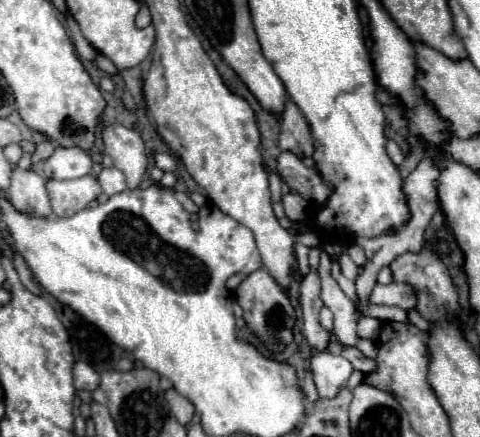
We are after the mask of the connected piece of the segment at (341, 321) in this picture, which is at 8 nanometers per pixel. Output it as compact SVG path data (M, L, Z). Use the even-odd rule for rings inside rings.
M318 245L320 249L320 267L318 267L318 275L320 275L320 283L322 283L322 301L324 305L334 313L334 329L332 333L336 335L336 339L340 341L342 347L354 347L358 341L358 333L356 333L356 319L354 319L354 303L342 293L340 285L334 281L334 277L330 275L330 257L324 251L322 245Z

